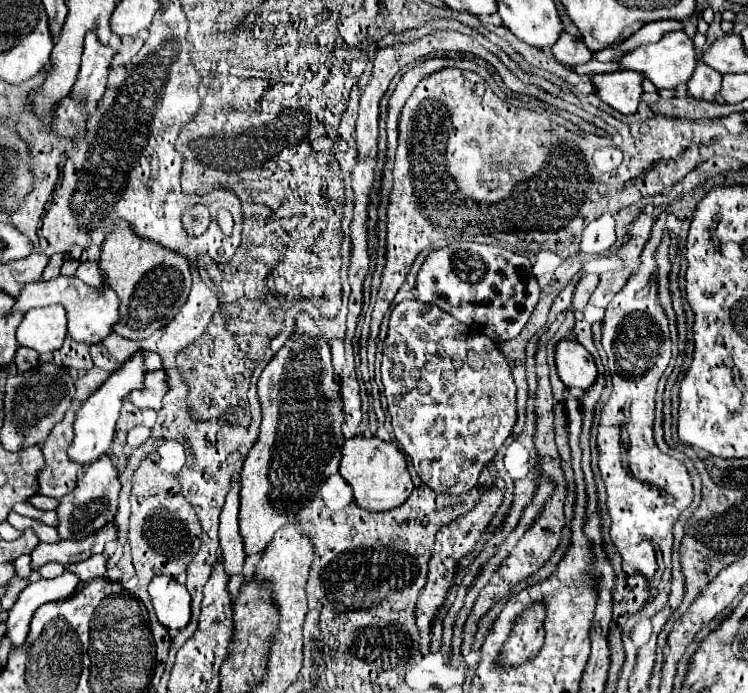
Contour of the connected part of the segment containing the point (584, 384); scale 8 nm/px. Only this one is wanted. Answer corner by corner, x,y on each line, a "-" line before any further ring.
561,339
555,347
555,367
565,387
589,389
597,377
591,353
575,339

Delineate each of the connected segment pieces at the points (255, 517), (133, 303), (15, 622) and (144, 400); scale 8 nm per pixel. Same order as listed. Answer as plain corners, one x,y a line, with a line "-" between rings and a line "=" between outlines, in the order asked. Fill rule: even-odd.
307,313
297,315
295,335
263,369
257,381
257,397
263,413
261,433
219,517
219,551
227,577
243,577
245,555
261,553
271,543
275,531
293,519
307,499
317,493
321,483
339,469
341,445
345,441
341,433
345,423
343,401
335,383
329,345
321,341
321,331
-
237,493
241,507
237,505
=
119,221
113,229
113,233
105,239
105,245
101,249
101,261
99,267
105,273
105,287
113,289
119,297
119,321
113,327
113,331
121,337
127,339
145,339
149,335
153,335
157,329
165,327
169,321
173,321
173,317
177,315
177,311
181,309
181,305
187,301
189,291
191,291
191,273
189,273
189,259
169,251
153,241
145,241
139,239
133,229
129,227
129,223
=
65,571
61,577
55,579
39,579
31,585
27,585
15,605
9,611
9,617
5,621
5,633
3,637
7,637
11,641
11,647
17,649
25,643
27,633
29,633
29,621
33,617
33,613
37,611
37,607
41,607
43,603
49,601
63,601
67,597
73,595
75,587
79,585
79,577
=
157,369
157,371
147,371
145,373
145,381
143,381
143,389
135,389
133,393
129,393
129,401
143,409
161,409
161,399
167,393
167,383
165,383
165,371

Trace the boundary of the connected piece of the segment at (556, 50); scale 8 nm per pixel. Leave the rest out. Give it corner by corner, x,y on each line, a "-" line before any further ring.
561,33
561,37
557,39
557,43
551,47
551,53
553,57
563,63
563,65
581,65
581,63
587,63
591,61
593,53
585,47
585,43
575,37
575,35
569,35
569,33

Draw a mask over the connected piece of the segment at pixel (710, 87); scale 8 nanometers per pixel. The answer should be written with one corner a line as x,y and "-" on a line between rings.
697,63
697,69
693,71
693,77
687,81
687,91
691,97
713,101
715,95
721,89
721,73
715,69
709,69
705,63

